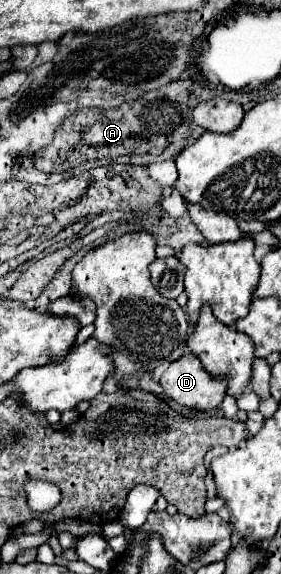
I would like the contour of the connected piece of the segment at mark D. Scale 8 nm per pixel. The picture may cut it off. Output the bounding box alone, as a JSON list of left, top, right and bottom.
[159,353,227,411]

